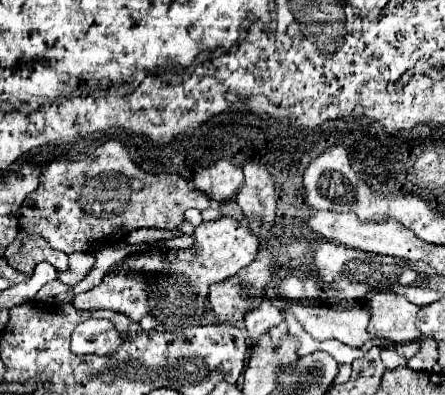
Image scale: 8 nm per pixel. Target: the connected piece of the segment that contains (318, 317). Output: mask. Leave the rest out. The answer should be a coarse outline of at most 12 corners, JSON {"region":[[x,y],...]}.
{"region":[[291,305],[283,311],[315,341],[361,347],[369,311],[363,307]]}

